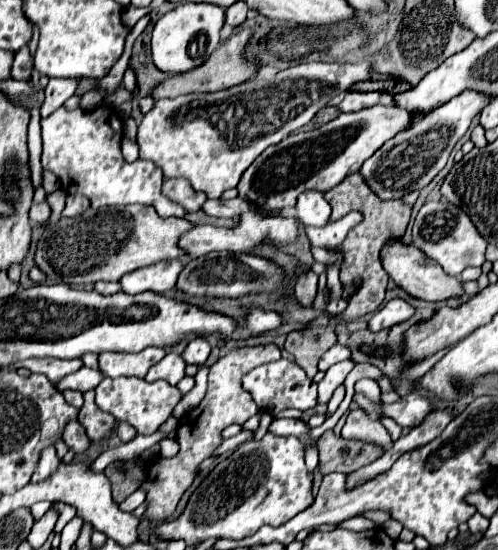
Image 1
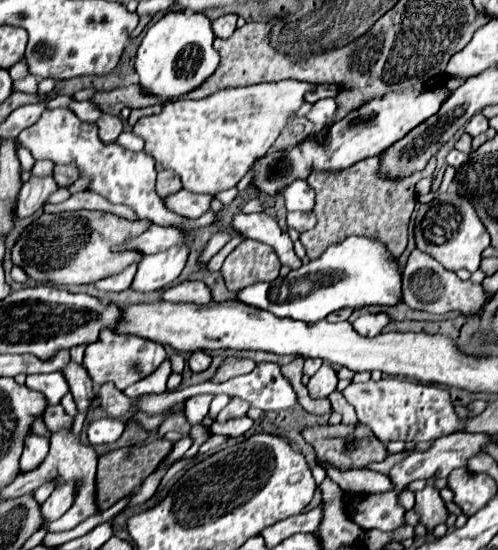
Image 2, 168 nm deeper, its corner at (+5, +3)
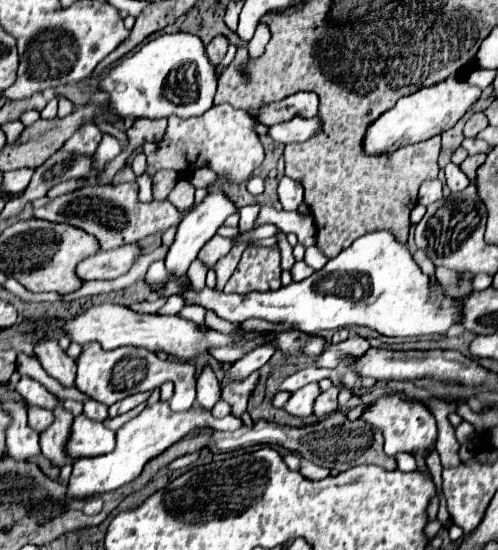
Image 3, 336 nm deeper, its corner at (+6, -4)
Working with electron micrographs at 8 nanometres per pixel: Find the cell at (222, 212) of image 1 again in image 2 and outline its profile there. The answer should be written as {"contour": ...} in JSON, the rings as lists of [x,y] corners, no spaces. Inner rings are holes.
{"contour":[[[179,190],[173,196],[165,198],[165,204],[169,210],[187,216],[187,218],[199,218],[201,214],[205,214],[211,208],[211,202],[215,200],[215,196],[211,194],[195,194],[195,192],[187,192],[187,190]]]}

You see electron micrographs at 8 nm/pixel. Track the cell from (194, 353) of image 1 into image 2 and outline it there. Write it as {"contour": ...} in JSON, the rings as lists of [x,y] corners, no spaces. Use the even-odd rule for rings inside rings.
{"contour":[[[199,350],[199,352],[191,352],[189,368],[191,368],[193,372],[201,372],[201,370],[205,370],[209,364],[211,364],[211,356],[207,356],[203,350]]]}

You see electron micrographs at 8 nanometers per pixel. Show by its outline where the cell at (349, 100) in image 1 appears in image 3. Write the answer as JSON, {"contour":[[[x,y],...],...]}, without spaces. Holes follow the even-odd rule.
{"contour":[[[296,117],[292,121],[284,121],[284,123],[278,123],[278,125],[272,125],[268,127],[268,135],[278,141],[278,143],[300,143],[300,141],[306,141],[310,139],[312,135],[316,135],[320,131],[320,121],[318,117],[312,117],[312,119],[302,119],[302,117]]]}

